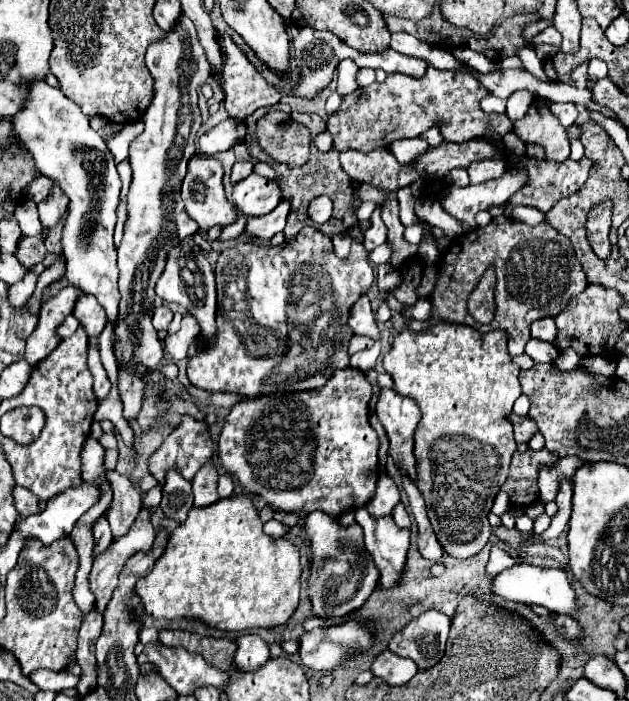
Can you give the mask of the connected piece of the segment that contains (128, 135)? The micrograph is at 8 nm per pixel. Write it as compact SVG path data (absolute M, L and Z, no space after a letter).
M128 124L122 132L112 132L108 138L106 138L106 146L108 150L112 150L112 156L116 160L116 164L120 164L126 156L128 156L128 146L130 142L142 132L142 126L132 126Z

